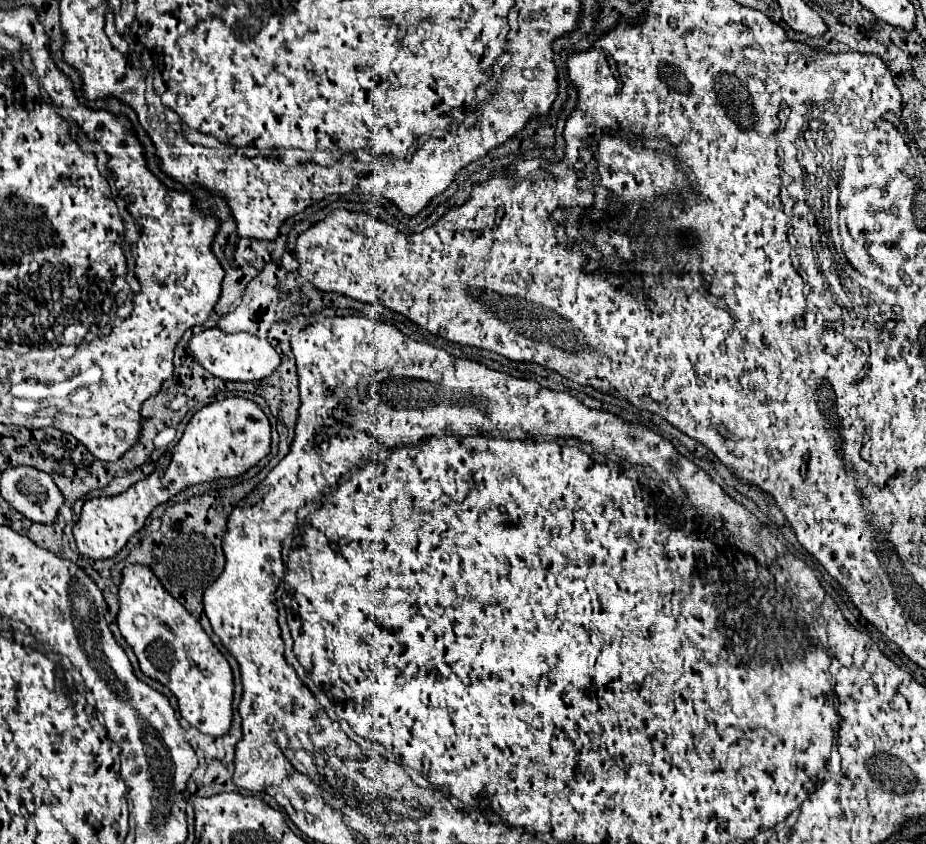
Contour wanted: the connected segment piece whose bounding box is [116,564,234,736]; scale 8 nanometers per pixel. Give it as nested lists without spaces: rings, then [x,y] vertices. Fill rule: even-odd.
[[[128,564],[122,570],[122,578],[118,584],[118,604],[120,604],[120,610],[116,614],[116,624],[124,640],[132,646],[140,662],[140,670],[148,678],[164,684],[176,696],[180,714],[190,726],[210,736],[226,734],[232,724],[232,694],[234,694],[232,670],[228,660],[222,656],[222,652],[202,630],[200,622],[172,594],[164,590],[156,574],[144,564]]]

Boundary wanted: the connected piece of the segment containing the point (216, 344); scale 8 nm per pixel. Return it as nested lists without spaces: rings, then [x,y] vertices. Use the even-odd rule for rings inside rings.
[[[216,326],[192,336],[188,340],[188,350],[194,356],[194,360],[200,362],[210,374],[224,380],[238,380],[238,382],[262,380],[262,378],[268,378],[280,364],[280,356],[268,344],[268,340],[258,338],[254,334],[246,334],[246,332],[226,334]]]

